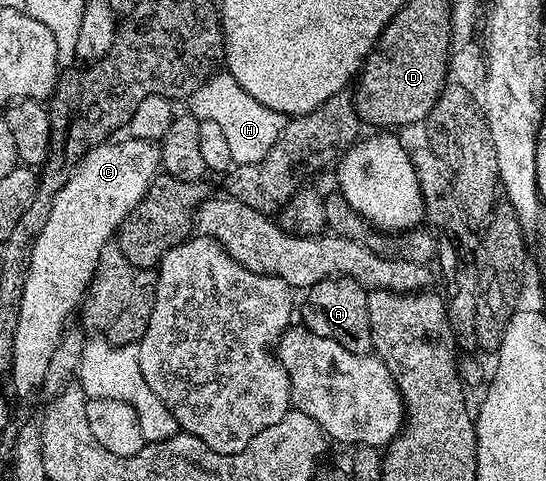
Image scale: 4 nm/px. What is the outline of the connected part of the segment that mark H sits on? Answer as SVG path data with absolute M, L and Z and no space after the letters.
M228 73L210 75L209 80L188 100L187 106L196 119L215 121L220 126L228 148L231 149L233 163L237 165L258 163L260 159L267 157L287 122L286 116L255 101L255 97L244 91L235 81L235 77Z

